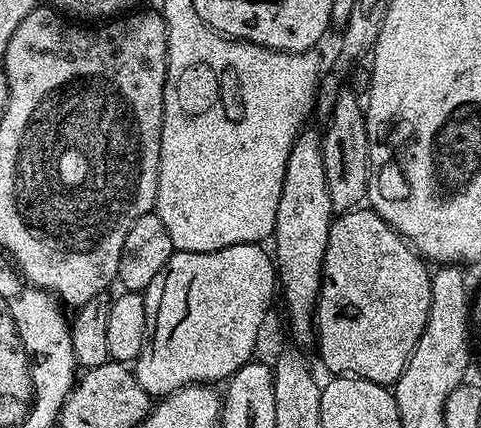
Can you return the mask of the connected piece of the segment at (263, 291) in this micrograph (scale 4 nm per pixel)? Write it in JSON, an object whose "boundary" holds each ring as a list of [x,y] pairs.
{"boundary":[[[244,242],[243,244],[235,244],[234,246],[228,246],[227,248],[223,248],[222,250],[216,250],[215,252],[203,252],[202,254],[192,254],[191,252],[187,252],[186,250],[179,250],[173,253],[170,258],[168,264],[165,266],[163,271],[163,277],[160,279],[159,287],[161,286],[161,295],[157,298],[157,314],[155,310],[155,317],[151,322],[151,333],[148,335],[147,341],[145,343],[145,347],[143,348],[143,352],[137,358],[135,363],[135,373],[137,379],[139,380],[139,384],[143,389],[148,392],[151,396],[164,396],[167,394],[174,394],[177,390],[182,390],[184,386],[195,386],[198,384],[218,384],[217,382],[224,383],[226,380],[232,378],[233,373],[236,372],[239,368],[243,368],[246,362],[250,361],[250,358],[254,355],[252,354],[253,349],[257,346],[257,337],[261,334],[261,325],[265,322],[265,317],[269,314],[269,305],[273,302],[273,293],[278,293],[279,290],[279,275],[277,273],[277,267],[275,265],[274,259],[271,257],[270,251],[269,254],[265,251],[266,247],[264,245],[255,243],[255,242]]]}

